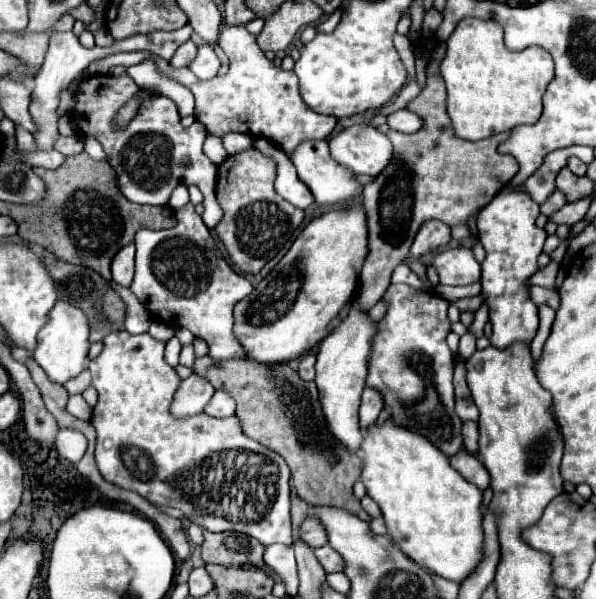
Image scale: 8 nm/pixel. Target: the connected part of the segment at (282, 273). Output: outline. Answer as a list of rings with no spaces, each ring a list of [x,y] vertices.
[[[348,208],[348,210],[334,210],[334,212],[326,212],[318,218],[314,218],[302,232],[300,236],[296,238],[296,242],[292,244],[292,248],[288,250],[288,254],[274,266],[274,270],[246,296],[242,298],[236,306],[234,306],[234,332],[236,332],[236,340],[242,344],[244,352],[246,352],[246,358],[252,360],[252,362],[258,362],[258,364],[282,364],[282,362],[288,362],[288,360],[294,360],[298,356],[302,356],[304,352],[310,352],[322,338],[326,338],[340,322],[342,322],[342,314],[340,314],[340,308],[344,308],[354,290],[356,290],[356,280],[358,280],[358,270],[356,270],[356,264],[358,268],[362,266],[362,260],[364,256],[368,254],[368,230],[366,230],[366,216],[364,216],[364,210],[362,208]]]

